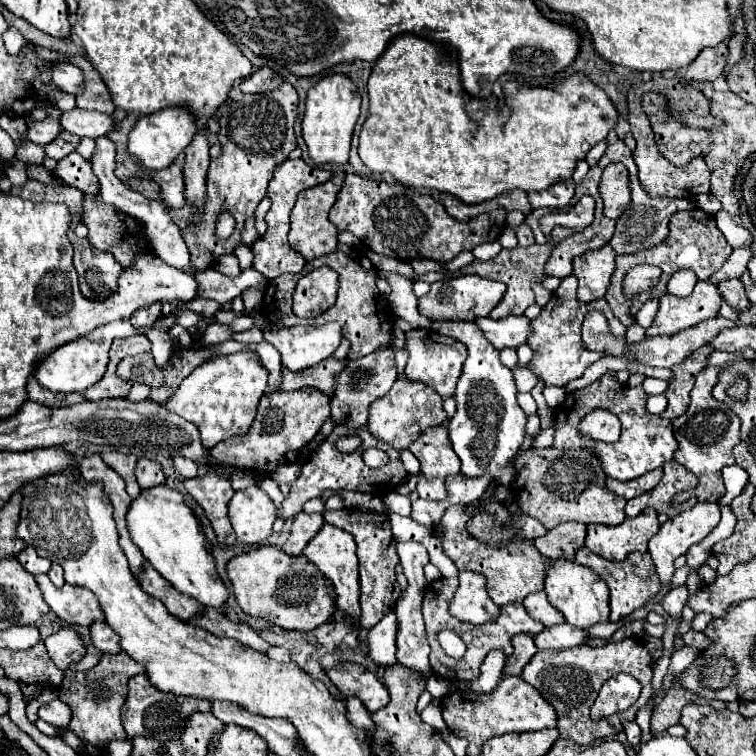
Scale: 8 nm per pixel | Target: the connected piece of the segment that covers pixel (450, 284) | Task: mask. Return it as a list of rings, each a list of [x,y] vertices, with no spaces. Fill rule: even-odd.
[[[475,274],[459,276],[453,280],[443,280],[431,284],[429,294],[419,298],[419,312],[431,320],[475,320],[489,316],[489,312],[501,302],[507,286],[503,282],[493,282]]]

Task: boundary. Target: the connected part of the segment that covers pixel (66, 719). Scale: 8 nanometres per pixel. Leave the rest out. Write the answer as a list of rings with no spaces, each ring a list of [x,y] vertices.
[[[55,698],[49,704],[43,704],[39,708],[39,718],[45,720],[45,722],[49,722],[49,724],[67,728],[69,722],[71,722],[71,710],[69,710],[69,706],[65,702],[61,702],[59,698]]]

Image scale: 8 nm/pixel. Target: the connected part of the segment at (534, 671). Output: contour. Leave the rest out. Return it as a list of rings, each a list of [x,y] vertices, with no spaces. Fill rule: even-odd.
[[[631,636],[621,642],[607,642],[601,648],[575,646],[575,648],[567,648],[567,650],[541,650],[523,668],[521,678],[525,678],[531,686],[535,686],[541,692],[541,696],[557,710],[557,714],[559,714],[557,728],[559,728],[561,736],[573,738],[577,744],[587,746],[599,738],[621,732],[623,726],[621,726],[621,722],[616,721],[634,720],[637,711],[649,702],[649,698],[653,696],[653,684],[651,684],[653,664],[655,664],[653,656],[645,648],[643,638]],[[619,672],[627,672],[641,682],[641,686],[643,686],[641,696],[629,709],[593,722],[589,718],[589,710],[591,710],[603,682],[607,682],[613,674],[619,674]]]

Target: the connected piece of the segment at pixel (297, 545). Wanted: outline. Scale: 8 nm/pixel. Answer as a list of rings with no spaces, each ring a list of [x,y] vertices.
[[[297,514],[293,520],[293,528],[291,528],[291,536],[289,540],[281,546],[281,550],[285,554],[301,554],[301,550],[307,546],[307,542],[319,532],[319,528],[323,526],[323,514]]]

